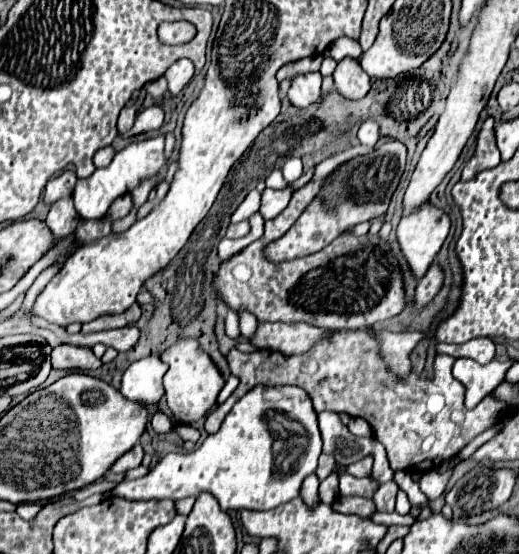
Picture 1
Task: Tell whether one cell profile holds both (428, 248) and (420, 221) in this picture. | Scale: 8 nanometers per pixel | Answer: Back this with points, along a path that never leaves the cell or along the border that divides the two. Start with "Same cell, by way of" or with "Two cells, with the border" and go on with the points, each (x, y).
Same cell, by way of (422, 235)

